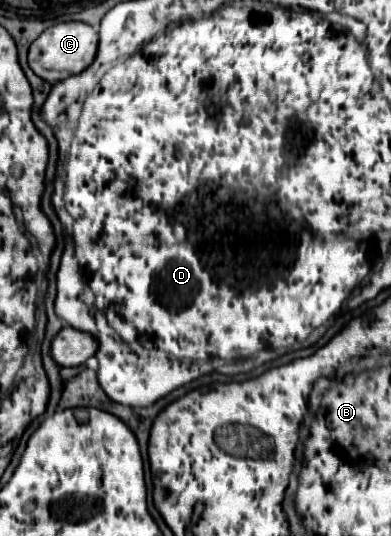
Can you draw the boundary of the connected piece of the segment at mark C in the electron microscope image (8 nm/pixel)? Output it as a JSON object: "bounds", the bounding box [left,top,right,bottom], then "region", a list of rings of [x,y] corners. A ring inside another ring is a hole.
{"bounds":[29,22,97,84],"region":[[[61,22],[47,28],[29,48],[29,66],[33,72],[55,84],[73,74],[81,74],[81,70],[89,68],[97,54],[97,30],[85,22]]]}

